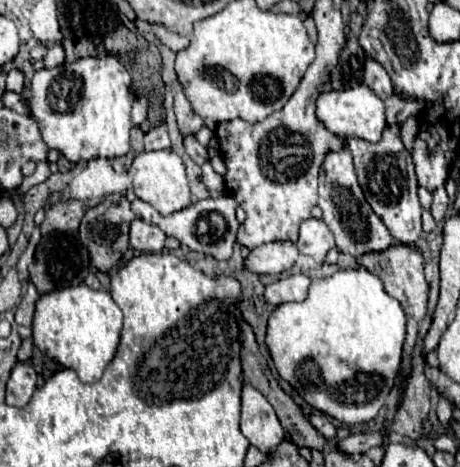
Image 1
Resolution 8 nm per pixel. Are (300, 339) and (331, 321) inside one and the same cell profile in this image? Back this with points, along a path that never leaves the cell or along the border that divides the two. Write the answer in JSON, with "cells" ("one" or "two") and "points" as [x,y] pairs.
{"cells":"one","points":[[318,319]]}

